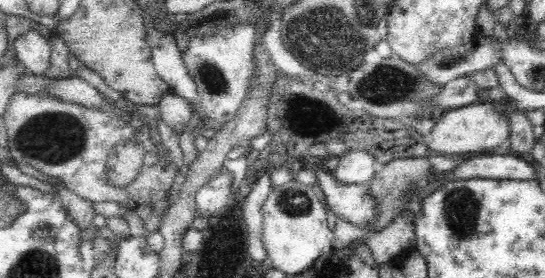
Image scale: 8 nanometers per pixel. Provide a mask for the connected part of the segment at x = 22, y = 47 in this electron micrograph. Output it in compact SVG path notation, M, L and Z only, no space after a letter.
M29 30L16 41L18 60L31 74L46 74L51 67L51 43L39 31Z

